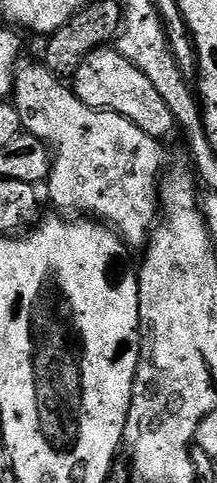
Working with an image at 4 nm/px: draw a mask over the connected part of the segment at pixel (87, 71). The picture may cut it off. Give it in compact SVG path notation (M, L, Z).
M106 46L86 53L83 65L76 71L71 87L84 105L117 113L133 125L139 126L148 136L163 140L172 131L176 131L174 115L160 97L159 90L155 89L151 80L138 67L123 58L121 52L114 47Z

